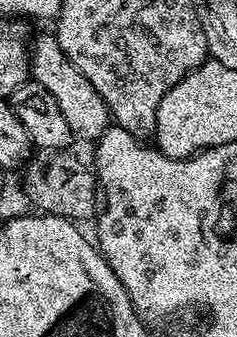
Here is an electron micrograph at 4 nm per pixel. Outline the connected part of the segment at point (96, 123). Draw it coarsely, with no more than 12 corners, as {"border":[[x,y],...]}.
{"border":[[52,32],[28,50],[29,71],[59,103],[74,138],[110,128],[102,95]]}

